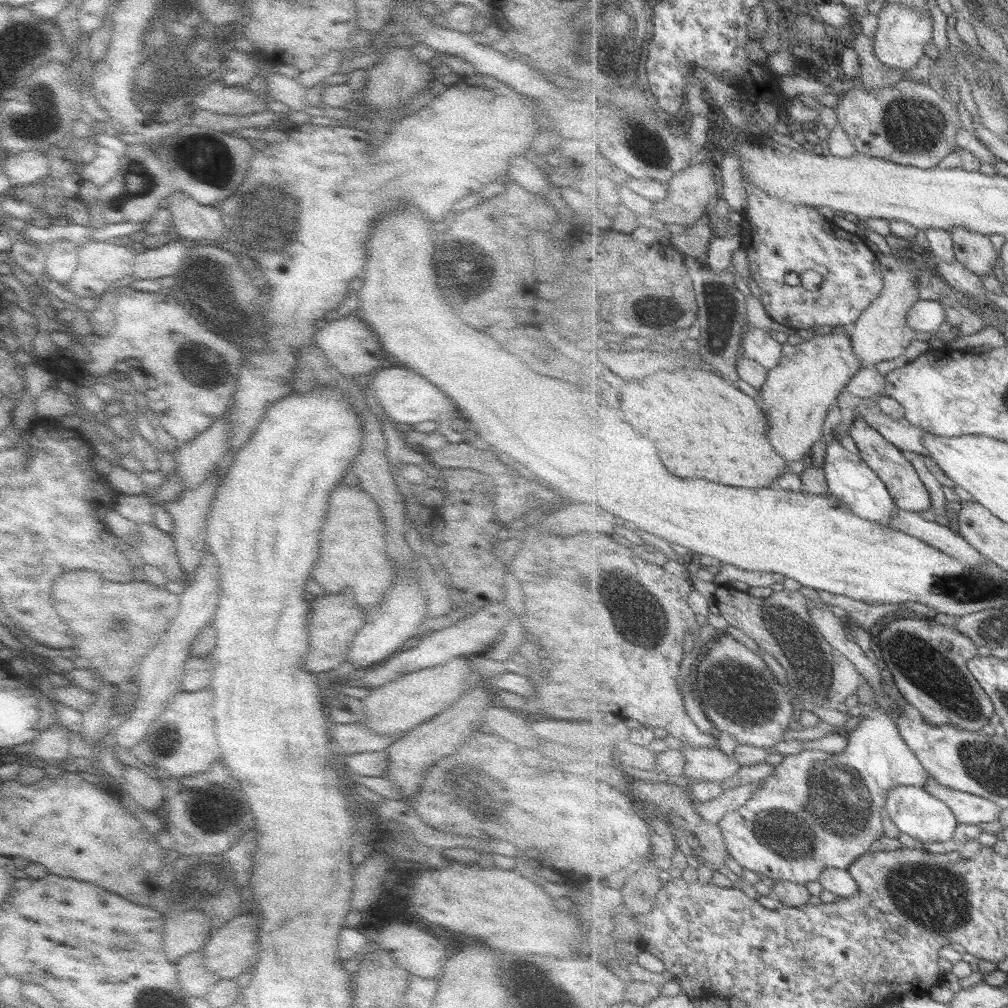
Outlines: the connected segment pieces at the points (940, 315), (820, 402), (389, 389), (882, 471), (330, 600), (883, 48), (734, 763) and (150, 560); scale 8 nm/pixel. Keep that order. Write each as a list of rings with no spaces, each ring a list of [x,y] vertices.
[[[921,300],[912,307],[909,314],[911,328],[924,334],[936,334],[947,320],[946,307],[938,300]]]
[[[837,326],[827,336],[818,335],[795,346],[785,344],[782,362],[769,371],[763,392],[757,398],[762,400],[771,422],[771,441],[788,464],[809,459],[814,444],[828,435],[833,406],[864,367],[855,352],[850,330],[851,327]]]
[[[400,366],[382,368],[376,374],[372,388],[385,413],[393,422],[400,422],[403,428],[426,422],[426,420],[434,420],[438,423],[437,434],[443,435],[450,443],[468,441],[469,438],[458,433],[457,429],[457,425],[464,423],[463,412],[460,409],[456,410],[457,404],[454,404],[441,388],[420,373],[412,372],[408,368],[400,368]]]
[[[856,419],[849,432],[858,443],[863,459],[876,471],[880,478],[887,483],[892,496],[896,499],[901,510],[922,512],[932,509],[934,505],[931,490],[920,477],[915,463],[907,457],[907,454],[896,443],[884,436],[876,427],[873,427],[864,419]]]
[[[348,588],[342,594],[320,596],[312,604],[312,624],[310,624],[309,653],[306,657],[306,670],[316,676],[322,673],[334,672],[337,666],[348,661],[348,648],[358,634],[358,630],[369,620],[369,613],[356,606],[352,589]]]
[[[886,3],[879,14],[879,25],[875,32],[875,49],[877,57],[895,69],[917,68],[926,54],[926,46],[934,40],[934,21],[932,14],[914,10],[904,4]]]
[[[685,746],[681,751],[688,759],[686,774],[692,780],[722,782],[734,778],[744,767],[735,756],[726,756],[720,749]]]
[[[140,522],[138,526],[141,530],[141,541],[128,548],[132,550],[137,564],[156,566],[169,581],[181,582],[185,574],[182,572],[173,533],[164,533],[155,524]]]

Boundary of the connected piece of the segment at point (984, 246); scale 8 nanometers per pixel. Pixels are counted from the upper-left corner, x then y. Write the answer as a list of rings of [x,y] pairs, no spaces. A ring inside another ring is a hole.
[[[962,228],[955,229],[951,234],[955,239],[956,256],[960,263],[964,263],[978,277],[994,275],[1002,255],[988,236]]]

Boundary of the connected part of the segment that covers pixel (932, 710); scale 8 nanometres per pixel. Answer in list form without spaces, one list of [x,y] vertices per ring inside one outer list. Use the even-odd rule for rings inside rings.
[[[929,615],[925,619],[902,618],[892,621],[879,636],[879,645],[895,683],[909,702],[909,709],[934,726],[951,725],[961,730],[981,733],[996,716],[995,703],[971,672],[970,661],[980,656],[978,645],[968,635],[948,624],[937,622]],[[942,640],[952,643],[952,649],[942,647]]]

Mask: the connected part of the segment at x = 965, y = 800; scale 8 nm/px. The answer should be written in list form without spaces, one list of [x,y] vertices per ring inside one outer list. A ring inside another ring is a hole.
[[[930,778],[925,784],[936,798],[943,799],[951,806],[955,816],[961,824],[979,825],[1000,821],[1004,809],[998,802],[988,798],[982,798],[978,794],[970,794],[962,790],[954,790],[952,787],[944,786],[939,780]]]

